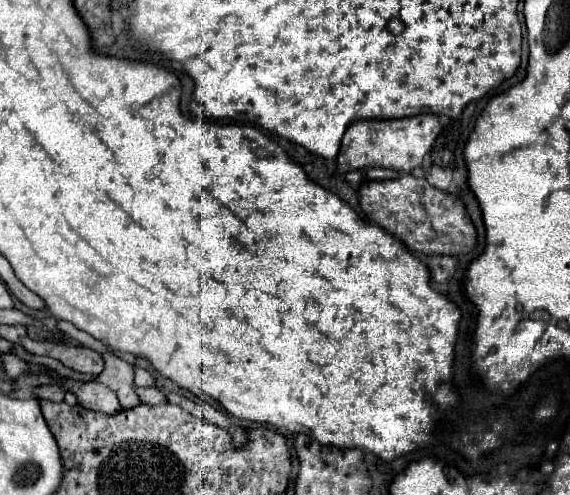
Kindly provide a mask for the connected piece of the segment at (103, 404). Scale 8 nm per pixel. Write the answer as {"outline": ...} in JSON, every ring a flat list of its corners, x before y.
{"outline":[[68,380,64,384,64,388,72,390,78,396,78,402,88,410,96,410,96,412,104,412,104,414,116,414,122,410,116,394,104,384]]}

